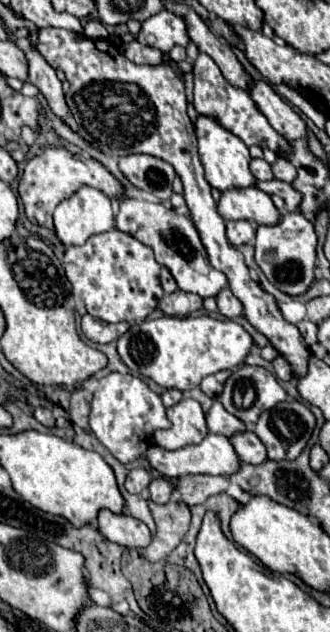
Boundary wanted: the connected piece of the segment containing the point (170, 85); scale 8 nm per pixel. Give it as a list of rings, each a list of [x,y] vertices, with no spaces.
[[[41,29],[37,51],[45,55],[45,61],[53,69],[61,69],[65,73],[71,85],[65,95],[67,105],[77,123],[77,133],[85,141],[107,155],[121,157],[131,153],[147,153],[161,157],[175,167],[185,185],[183,197],[207,249],[209,263],[227,275],[229,289],[243,303],[247,321],[269,339],[281,357],[285,357],[285,361],[291,365],[293,377],[299,379],[305,375],[311,355],[305,339],[301,339],[299,329],[285,321],[281,311],[277,311],[275,297],[251,279],[243,255],[229,245],[225,237],[225,221],[217,213],[217,205],[211,197],[211,185],[203,175],[195,132],[187,117],[185,85],[179,75],[169,65],[135,65],[123,53],[111,53],[109,39],[77,41],[73,33],[65,29]]]

